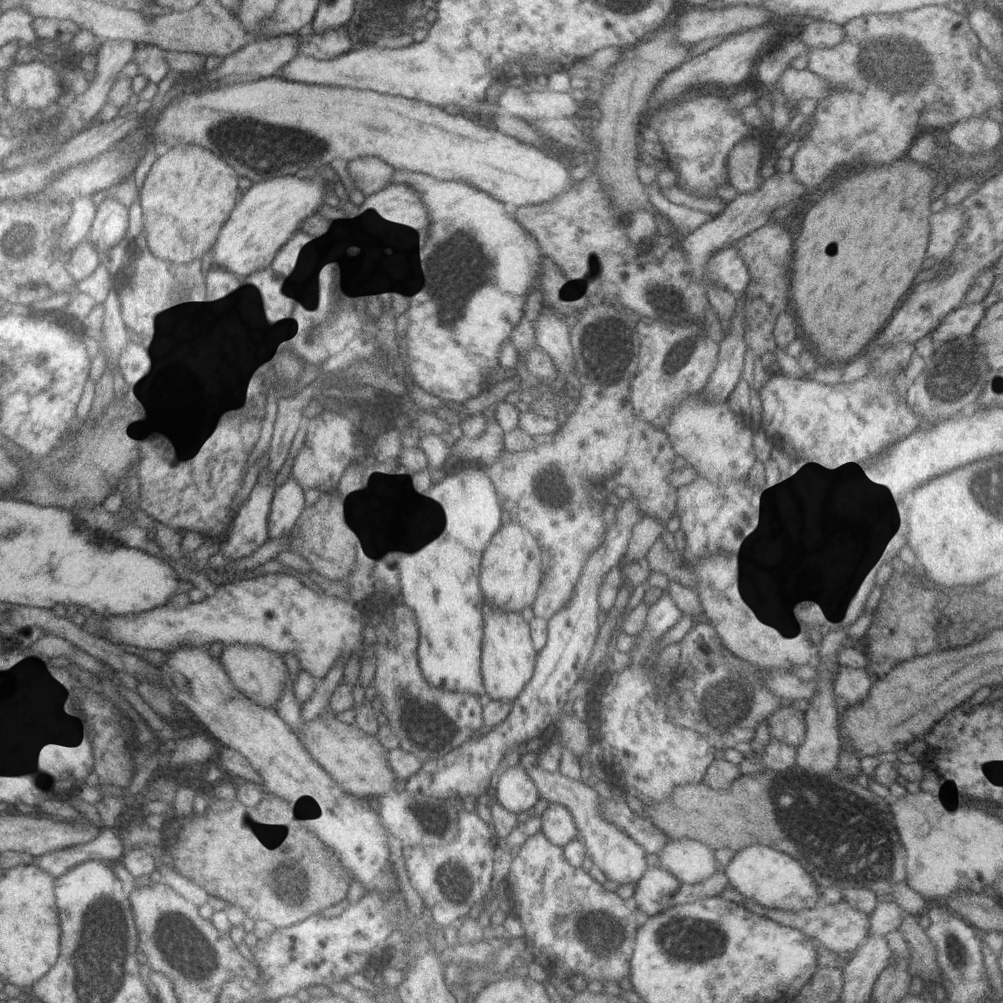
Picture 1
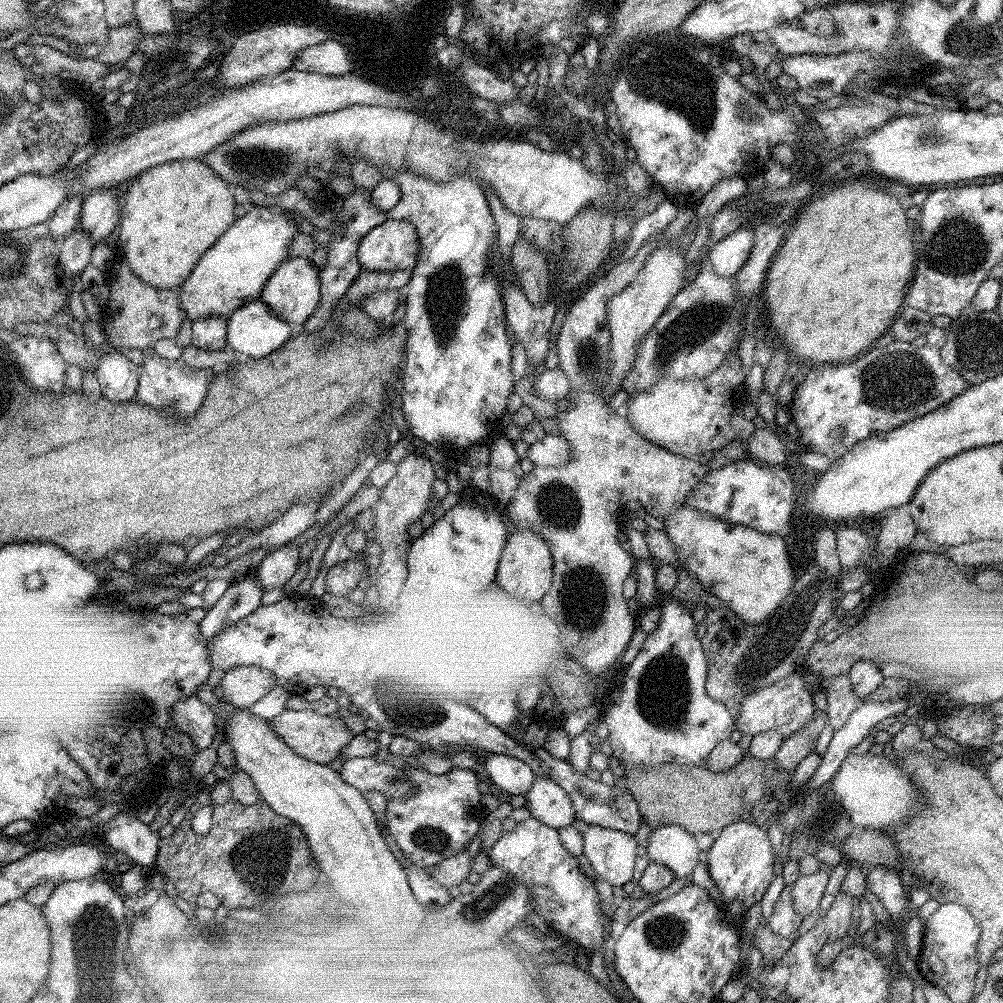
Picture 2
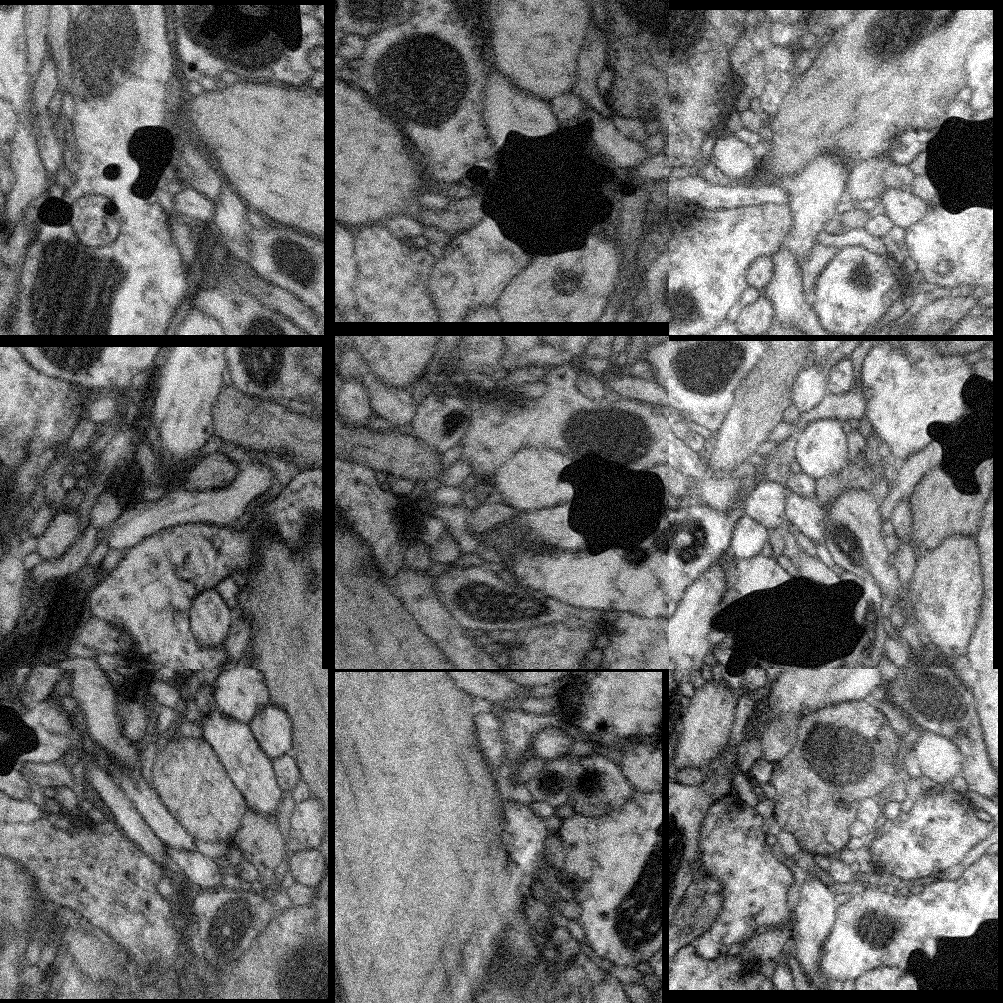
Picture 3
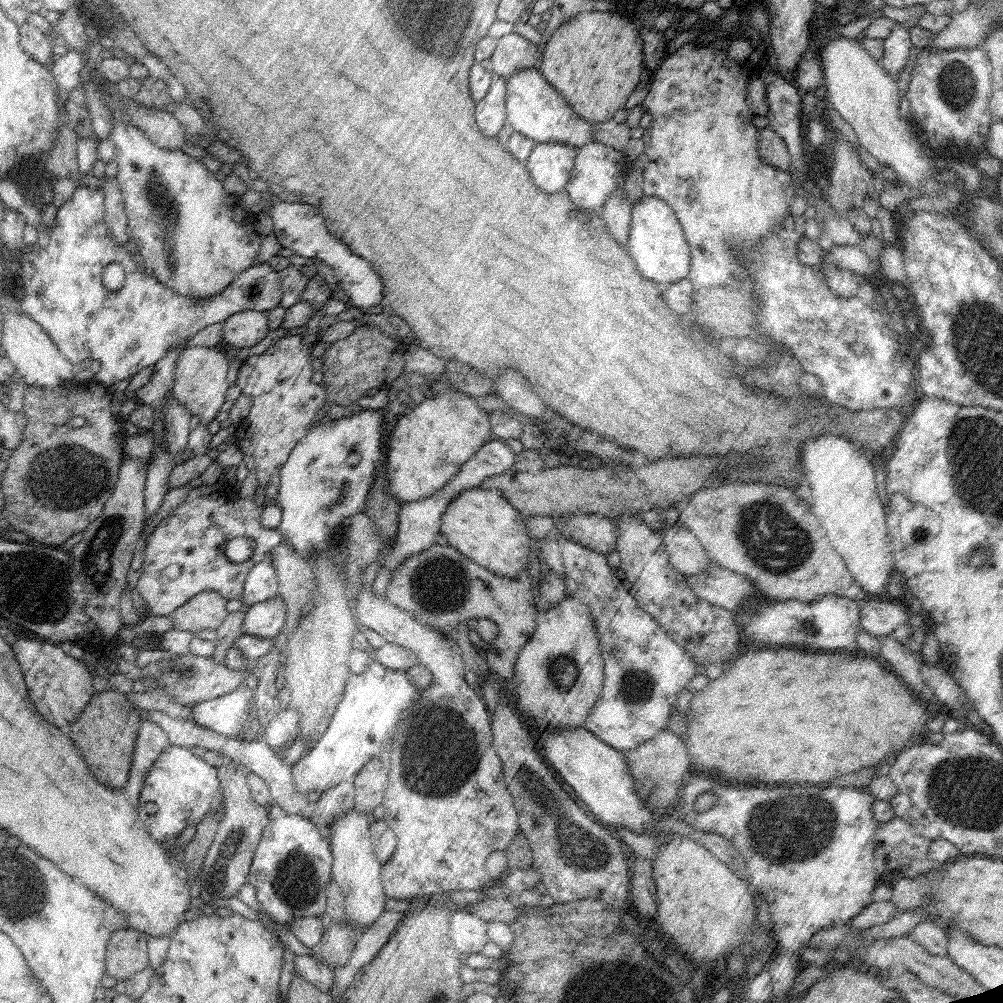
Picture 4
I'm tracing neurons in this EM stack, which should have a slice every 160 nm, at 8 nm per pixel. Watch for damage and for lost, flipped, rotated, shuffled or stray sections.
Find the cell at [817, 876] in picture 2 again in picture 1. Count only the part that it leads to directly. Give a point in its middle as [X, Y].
[841, 929]

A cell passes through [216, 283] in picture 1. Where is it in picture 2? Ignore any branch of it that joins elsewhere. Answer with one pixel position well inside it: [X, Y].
[213, 334]

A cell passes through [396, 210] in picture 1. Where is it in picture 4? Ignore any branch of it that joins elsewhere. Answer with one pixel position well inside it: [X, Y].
[658, 246]

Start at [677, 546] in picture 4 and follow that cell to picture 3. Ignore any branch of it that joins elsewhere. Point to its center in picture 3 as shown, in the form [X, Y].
[352, 401]

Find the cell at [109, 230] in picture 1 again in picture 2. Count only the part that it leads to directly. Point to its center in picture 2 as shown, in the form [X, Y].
[100, 214]

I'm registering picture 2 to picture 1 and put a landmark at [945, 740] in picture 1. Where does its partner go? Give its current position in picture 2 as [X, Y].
[929, 705]

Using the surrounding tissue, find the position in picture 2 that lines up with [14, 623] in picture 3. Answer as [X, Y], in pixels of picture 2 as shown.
[369, 27]

